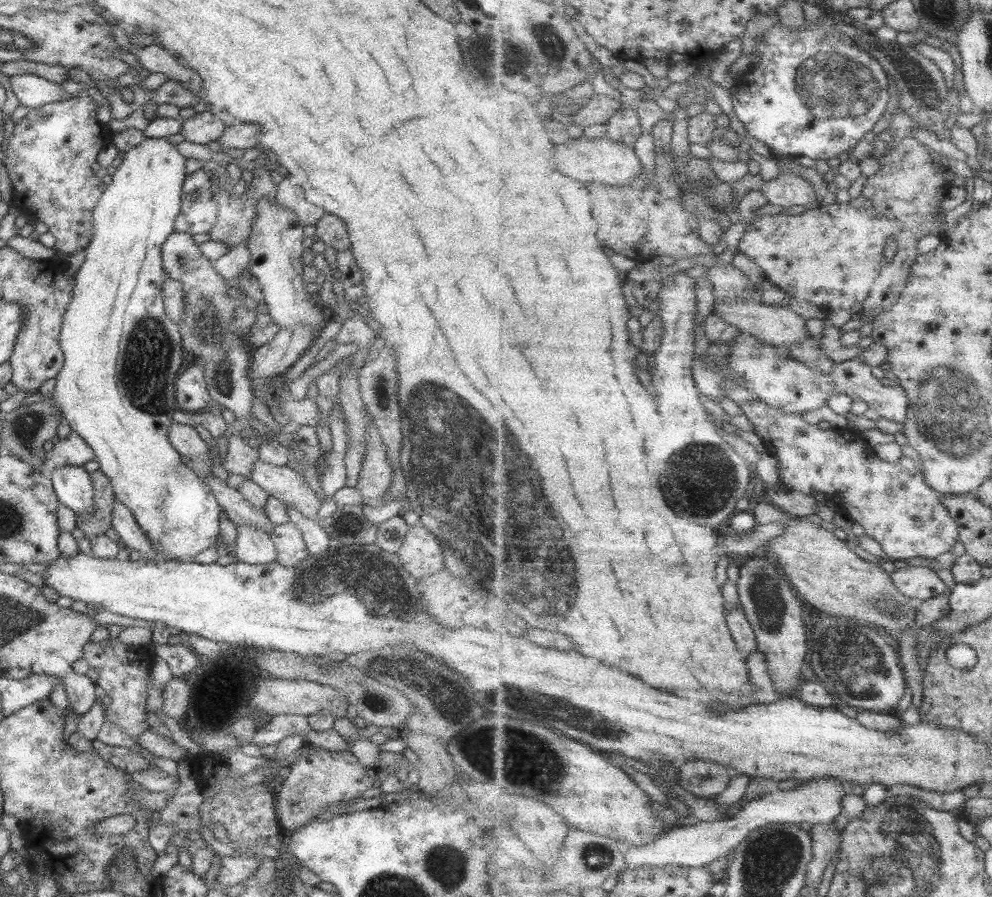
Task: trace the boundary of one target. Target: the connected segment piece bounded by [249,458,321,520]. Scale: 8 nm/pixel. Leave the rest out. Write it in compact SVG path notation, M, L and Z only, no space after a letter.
M258 458L251 464L249 480L279 502L295 507L304 517L313 520L321 502L304 481L303 474L287 466L273 466L261 461Z

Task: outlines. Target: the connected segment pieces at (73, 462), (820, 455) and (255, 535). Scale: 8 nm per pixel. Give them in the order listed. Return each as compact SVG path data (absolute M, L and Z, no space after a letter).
M70 433L64 440L59 440L46 452L45 463L41 465L44 474L48 475L61 466L79 466L94 460L90 447L76 434Z
M760 400L744 403L741 409L742 414L752 423L756 435L765 441L767 448L775 448L774 457L779 463L779 483L787 490L803 494L823 492L828 497L839 496L844 512L849 514L851 520L862 525L865 534L879 543L890 558L901 561L917 557L935 559L950 552L960 540L960 526L941 501L941 493L929 487L929 483L925 481L917 460L903 456L899 463L885 462L875 454L873 445L867 444L858 432L849 428L821 430L819 426L805 422L800 415L787 414Z
M234 525L235 557L243 563L275 562L277 551L267 532L253 525Z

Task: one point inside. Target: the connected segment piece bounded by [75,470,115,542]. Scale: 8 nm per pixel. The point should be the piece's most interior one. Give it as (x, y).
(93, 526)

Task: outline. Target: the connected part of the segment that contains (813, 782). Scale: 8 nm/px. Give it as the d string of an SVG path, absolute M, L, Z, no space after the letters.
M825 776L813 778L800 784L795 790L781 790L767 793L749 801L735 816L718 821L700 821L694 825L675 826L663 836L658 836L649 844L624 848L626 861L631 869L665 865L691 866L703 868L713 860L729 859L739 844L745 842L754 830L761 827L795 823L810 827L815 824L831 824L842 814L841 801L851 793L847 780Z

